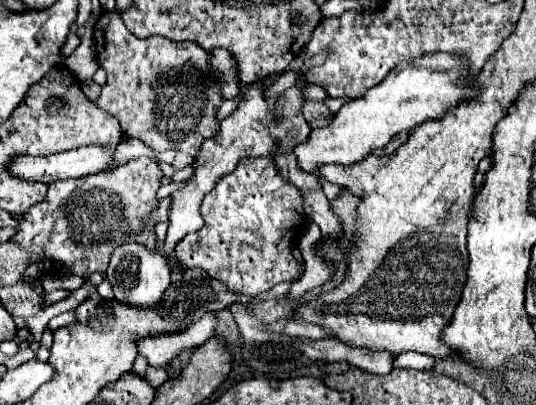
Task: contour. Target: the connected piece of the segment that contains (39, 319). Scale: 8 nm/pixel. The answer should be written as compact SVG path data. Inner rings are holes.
M85 284L83 288L71 292L69 298L65 298L65 300L53 304L53 306L49 306L49 308L45 308L45 310L41 310L41 314L35 314L33 318L27 318L25 324L27 324L27 330L29 330L29 334L33 336L33 340L39 342L43 330L47 328L47 322L49 322L51 318L55 318L55 316L67 312L67 310L73 310L73 308L75 308L75 306L77 306L77 304L79 304L79 302L81 302L89 292L91 292L91 290L93 290L93 286Z

